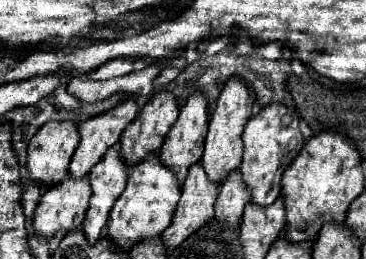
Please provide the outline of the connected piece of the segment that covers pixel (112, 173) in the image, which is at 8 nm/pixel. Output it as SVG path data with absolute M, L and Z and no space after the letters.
M117 145L109 147L109 151L103 155L101 163L97 163L91 169L89 181L91 181L93 195L89 201L83 231L85 231L87 239L91 239L91 243L95 243L101 237L103 227L107 225L109 211L111 211L115 199L121 195L121 191L125 189L125 183L127 183L127 163L123 163L123 157L121 157Z

